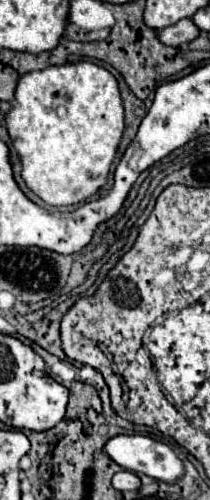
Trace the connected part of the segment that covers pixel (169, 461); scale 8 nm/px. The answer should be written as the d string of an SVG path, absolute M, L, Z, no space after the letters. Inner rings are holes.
M118 435L106 443L106 453L122 469L148 475L162 483L176 483L184 477L184 465L176 453L144 435Z

